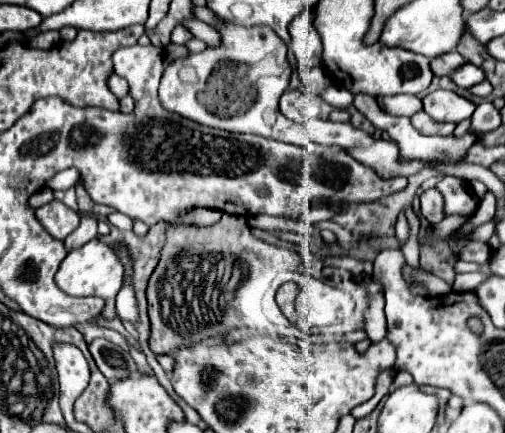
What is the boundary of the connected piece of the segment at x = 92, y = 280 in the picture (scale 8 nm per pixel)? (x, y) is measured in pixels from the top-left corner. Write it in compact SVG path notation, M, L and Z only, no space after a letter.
M94 238L94 240L86 242L84 246L68 252L68 256L62 260L54 280L56 280L56 286L70 296L100 296L100 298L104 298L108 313L106 318L112 318L110 313L116 311L115 298L122 286L122 276L124 276L122 264L116 258L116 254L112 252L112 248L108 244L104 244L102 240Z

